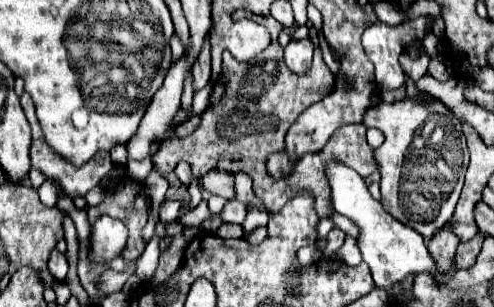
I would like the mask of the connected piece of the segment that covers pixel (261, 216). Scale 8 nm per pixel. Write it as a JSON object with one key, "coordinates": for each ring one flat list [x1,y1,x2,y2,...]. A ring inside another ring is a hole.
{"coordinates":[[249,209,249,215,247,215,247,219,243,221,241,226,245,231,251,231,251,229,255,229,259,225,265,225,267,215,269,215,269,211,265,211,265,209]]}

